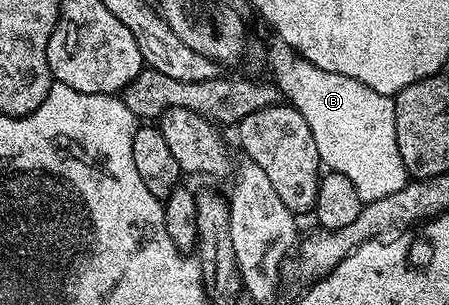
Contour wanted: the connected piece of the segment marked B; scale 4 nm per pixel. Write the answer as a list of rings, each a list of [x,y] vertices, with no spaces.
[[[274,37],[271,40],[270,48],[266,51],[266,59],[270,62],[271,73],[274,74],[271,75],[272,81],[282,91],[283,100],[289,106],[295,107],[300,113],[300,117],[304,117],[304,121],[308,121],[308,129],[312,129],[312,141],[316,141],[316,153],[321,166],[336,173],[344,173],[344,177],[348,177],[348,181],[352,181],[352,186],[356,188],[356,193],[360,193],[363,204],[380,201],[380,197],[392,197],[392,193],[400,193],[400,189],[406,187],[408,176],[404,169],[404,161],[400,157],[400,149],[396,145],[396,115],[393,98],[384,93],[376,93],[376,89],[368,89],[368,85],[364,85],[352,77],[344,77],[340,73],[328,73],[328,69],[320,69],[320,65],[312,65],[312,61],[308,61],[302,55],[296,54],[282,39]]]

